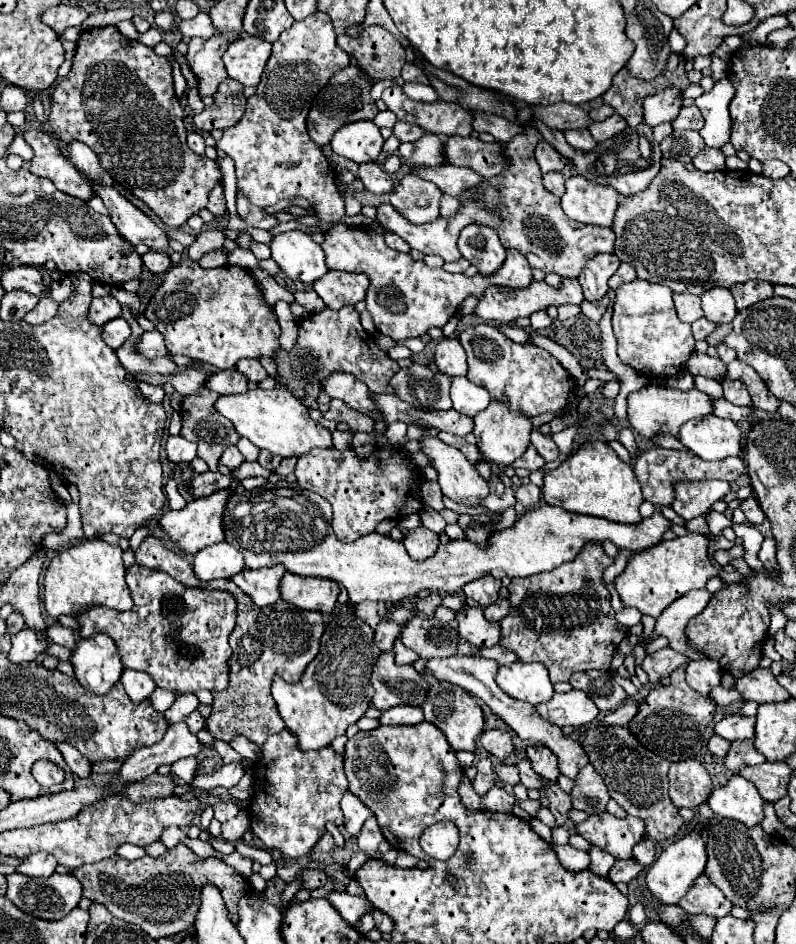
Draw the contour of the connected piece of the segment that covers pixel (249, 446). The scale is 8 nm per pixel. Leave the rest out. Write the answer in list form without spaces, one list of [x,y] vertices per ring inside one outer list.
[[[240,438],[236,446],[238,446],[238,450],[246,456],[246,460],[248,460],[248,462],[250,462],[250,460],[256,460],[256,456],[258,456],[258,448],[256,448],[252,442],[248,442],[248,440]]]

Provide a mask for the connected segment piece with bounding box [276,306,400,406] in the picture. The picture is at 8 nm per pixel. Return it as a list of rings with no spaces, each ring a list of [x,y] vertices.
[[[344,306],[340,310],[326,308],[318,314],[306,316],[298,324],[296,348],[292,352],[280,350],[280,356],[276,356],[276,364],[280,372],[280,380],[276,380],[276,384],[286,386],[306,406],[316,402],[316,398],[320,396],[320,380],[324,380],[324,376],[328,376],[334,370],[342,370],[356,376],[368,386],[370,392],[376,394],[392,392],[388,380],[400,370],[400,366],[388,354],[384,354],[376,346],[374,338],[362,328],[360,314],[354,306]]]

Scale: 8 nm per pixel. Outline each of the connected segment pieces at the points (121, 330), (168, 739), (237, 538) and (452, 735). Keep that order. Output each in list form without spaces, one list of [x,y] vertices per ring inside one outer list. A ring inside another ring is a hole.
[[[124,318],[110,320],[104,324],[104,342],[108,342],[114,350],[120,348],[120,344],[130,336],[130,324]]]
[[[184,722],[170,724],[166,736],[158,744],[140,748],[128,760],[124,760],[120,774],[114,776],[110,784],[114,786],[114,792],[120,792],[120,788],[126,782],[142,780],[144,776],[156,772],[160,764],[172,764],[174,760],[180,760],[180,758],[198,756],[202,748],[204,746],[198,740],[198,736],[192,734]]]
[[[280,480],[280,482],[276,482],[276,484],[266,484],[266,486],[260,486],[260,488],[254,488],[254,490],[244,490],[242,486],[238,486],[236,490],[234,490],[234,494],[230,496],[230,500],[228,500],[228,504],[226,504],[226,512],[224,512],[224,530],[226,530],[226,542],[230,542],[234,548],[238,548],[242,554],[244,554],[244,562],[246,562],[246,568],[264,568],[264,566],[276,566],[276,564],[284,564],[286,566],[286,570],[288,572],[292,572],[292,574],[300,574],[300,576],[320,576],[320,578],[332,578],[332,580],[336,580],[336,582],[340,582],[346,590],[348,590],[348,596],[350,596],[350,602],[352,604],[358,604],[358,602],[362,602],[362,600],[378,600],[378,602],[398,602],[398,600],[402,600],[402,598],[410,598],[410,596],[416,596],[420,590],[424,590],[424,588],[428,588],[428,590],[432,590],[432,592],[446,592],[446,594],[458,594],[462,588],[464,588],[464,584],[468,584],[468,582],[472,582],[472,580],[478,580],[478,578],[482,578],[482,576],[494,576],[494,578],[504,578],[504,576],[508,576],[508,578],[516,578],[516,576],[522,576],[522,578],[526,578],[526,576],[532,576],[532,574],[538,574],[538,572],[546,572],[546,570],[552,570],[552,568],[556,568],[556,566],[560,566],[560,564],[564,564],[564,562],[572,562],[580,552],[582,552],[582,548],[588,544],[588,542],[592,542],[592,544],[604,544],[604,542],[612,542],[616,548],[620,548],[620,550],[630,550],[632,554],[634,552],[642,552],[642,550],[648,550],[648,548],[652,548],[652,546],[656,546],[660,540],[662,540],[662,536],[664,536],[664,532],[666,530],[670,530],[670,526],[672,526],[672,522],[670,520],[666,520],[660,512],[654,512],[650,518],[644,518],[642,522],[638,522],[638,524],[618,524],[618,522],[610,522],[610,520],[606,520],[606,518],[592,518],[592,516],[584,516],[584,514],[574,514],[574,512],[568,512],[568,510],[564,510],[564,508],[558,508],[558,506],[548,506],[548,504],[542,504],[542,506],[538,506],[538,508],[532,508],[532,510],[528,510],[524,516],[520,516],[510,528],[506,528],[506,530],[500,530],[500,532],[494,532],[490,538],[488,538],[488,542],[486,544],[474,544],[474,542],[470,542],[470,540],[448,540],[446,544],[438,544],[438,550],[436,550],[436,554],[434,556],[430,556],[430,558],[426,558],[426,560],[422,560],[422,562],[418,562],[418,560],[414,560],[414,558],[410,558],[408,556],[408,552],[406,552],[406,548],[404,548],[404,544],[402,542],[396,542],[396,540],[392,540],[390,536],[382,536],[382,534],[378,534],[378,532],[372,532],[372,534],[368,534],[368,536],[362,536],[360,540],[356,540],[356,542],[350,542],[350,544],[346,544],[346,542],[342,542],[342,540],[338,540],[336,536],[334,536],[334,532],[332,532],[332,526],[330,526],[330,504],[328,504],[328,500],[324,500],[320,494],[314,494],[314,492],[310,492],[310,490],[304,490],[304,488],[300,488],[298,484],[290,484],[290,482],[286,482],[286,480]]]
[[[434,682],[428,694],[428,700],[420,708],[424,712],[426,722],[438,726],[444,732],[452,750],[456,752],[458,750],[468,750],[468,752],[476,750],[476,740],[484,728],[484,716],[482,716],[482,708],[474,702],[474,698],[468,692],[464,692],[464,688],[448,684],[448,682]]]

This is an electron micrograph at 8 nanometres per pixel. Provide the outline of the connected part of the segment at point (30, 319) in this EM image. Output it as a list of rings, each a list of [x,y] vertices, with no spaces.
[[[44,296],[44,298],[40,298],[38,304],[24,316],[24,320],[26,320],[28,324],[42,324],[42,322],[50,320],[50,318],[56,314],[56,310],[58,310],[58,302],[56,302],[54,298],[50,298],[50,296]]]

